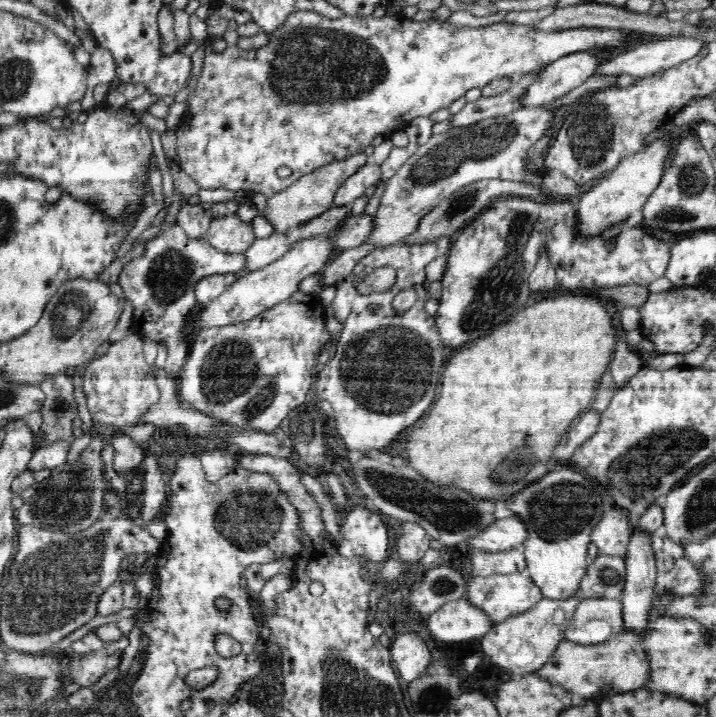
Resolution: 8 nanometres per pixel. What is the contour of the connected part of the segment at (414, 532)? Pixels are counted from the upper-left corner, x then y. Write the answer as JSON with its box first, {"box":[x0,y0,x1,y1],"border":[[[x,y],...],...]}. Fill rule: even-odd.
{"box":[396,524,431,562],"border":[[[404,524],[404,532],[398,536],[396,554],[401,562],[420,560],[429,548],[431,536],[418,524]]]}

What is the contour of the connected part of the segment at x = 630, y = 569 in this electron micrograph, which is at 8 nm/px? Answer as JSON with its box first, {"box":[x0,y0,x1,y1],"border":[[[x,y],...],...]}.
{"box":[622,527,656,633],"border":[[[634,527],[627,544],[625,554],[625,585],[623,586],[622,597],[622,616],[624,619],[624,628],[636,633],[642,633],[646,630],[649,623],[649,610],[653,601],[656,586],[656,557],[652,549],[651,534],[644,529]]]}

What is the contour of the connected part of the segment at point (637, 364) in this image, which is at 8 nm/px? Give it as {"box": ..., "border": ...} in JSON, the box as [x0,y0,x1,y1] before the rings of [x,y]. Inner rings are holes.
{"box":[608,335,644,389],"border":[[[625,335],[616,338],[616,342],[618,342],[618,346],[616,346],[616,352],[612,356],[608,371],[616,382],[616,388],[619,389],[626,386],[644,367],[644,362],[643,358],[633,352],[633,348],[626,343]]]}

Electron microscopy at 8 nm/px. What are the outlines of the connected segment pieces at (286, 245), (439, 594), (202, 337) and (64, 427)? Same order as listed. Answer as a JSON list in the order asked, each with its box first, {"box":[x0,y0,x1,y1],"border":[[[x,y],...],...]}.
[{"box":[245,234,296,272],"border":[[[274,234],[266,238],[257,238],[257,240],[246,250],[245,270],[255,272],[279,260],[290,251],[290,248],[296,242],[296,238]]]},{"box":[411,567,467,614],"border":[[[435,567],[426,571],[418,588],[412,590],[411,602],[417,612],[434,614],[451,600],[465,596],[467,577],[448,567]]]},{"box":[176,290,331,434],"border":[[[300,290],[296,294],[292,294],[288,300],[284,300],[281,304],[262,312],[259,316],[252,317],[250,320],[228,326],[206,328],[192,337],[188,356],[186,357],[184,366],[182,366],[182,370],[180,370],[178,380],[176,380],[179,397],[182,397],[184,405],[190,406],[190,408],[196,409],[196,411],[200,411],[206,415],[216,417],[220,421],[226,421],[232,427],[242,427],[242,429],[252,428],[274,434],[282,420],[288,416],[288,412],[294,410],[306,400],[308,390],[312,388],[312,384],[316,381],[314,368],[316,368],[321,350],[324,349],[324,344],[330,339],[330,334],[331,332],[326,329],[325,307],[319,296],[316,294],[304,294]]]},{"box":[39,372,79,446],"border":[[[58,372],[49,380],[44,380],[40,387],[45,394],[43,404],[39,408],[39,413],[41,414],[41,434],[43,434],[41,446],[52,444],[52,442],[60,442],[60,440],[73,442],[78,432],[72,427],[72,422],[79,417],[78,404],[74,397],[74,384],[70,373]]]}]

